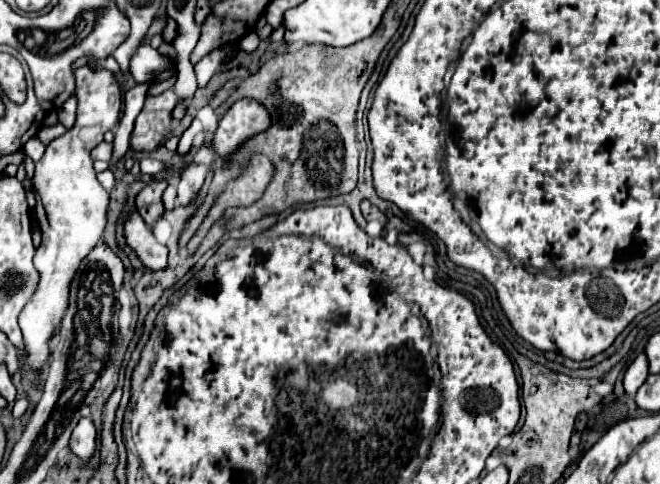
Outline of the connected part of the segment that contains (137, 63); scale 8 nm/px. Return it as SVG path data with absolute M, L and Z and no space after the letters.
M149 43L133 55L133 67L131 75L137 83L151 83L151 81L165 81L171 79L177 73L175 63L169 55L161 55L157 49L153 49Z

